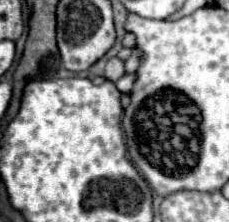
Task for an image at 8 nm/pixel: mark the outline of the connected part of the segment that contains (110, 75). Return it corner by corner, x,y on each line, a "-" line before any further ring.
111,58
111,60
107,62
107,66
105,66
105,78
111,80
111,82
117,82
123,74
125,74
123,62
121,62
119,58

